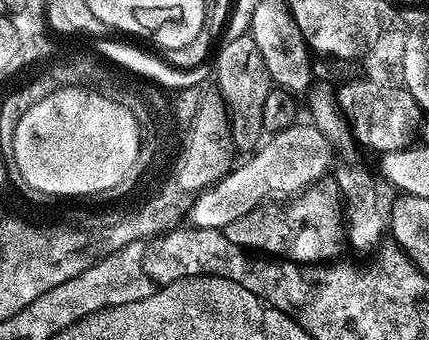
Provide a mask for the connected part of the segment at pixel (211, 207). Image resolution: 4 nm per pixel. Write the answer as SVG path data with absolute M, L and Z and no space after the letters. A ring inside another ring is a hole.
M298 124L274 134L250 157L254 157L250 162L230 170L224 178L194 199L188 221L199 228L224 231L231 220L239 220L239 216L247 216L247 212L262 205L266 201L264 198L272 194L296 196L324 179L328 175L325 173L329 170L329 154L329 142L312 124Z

